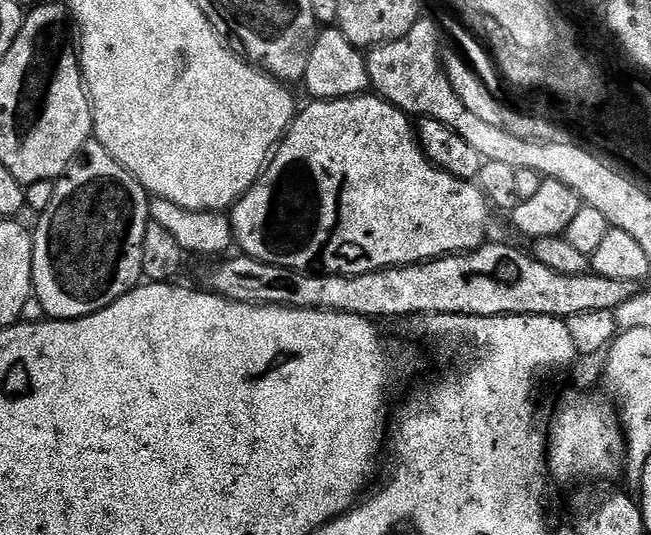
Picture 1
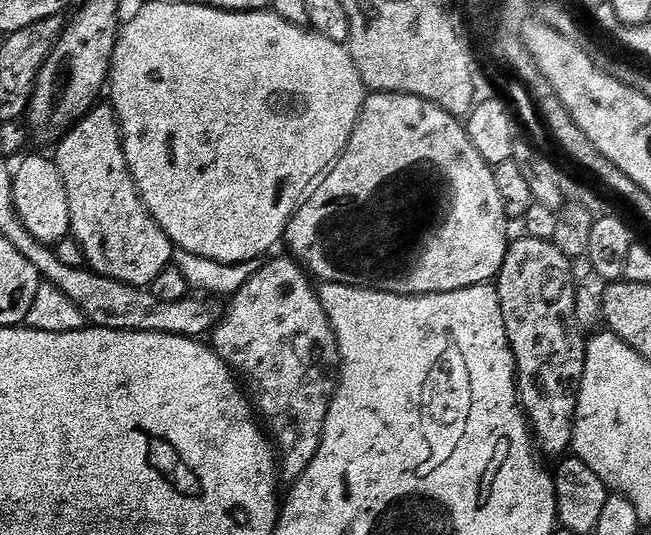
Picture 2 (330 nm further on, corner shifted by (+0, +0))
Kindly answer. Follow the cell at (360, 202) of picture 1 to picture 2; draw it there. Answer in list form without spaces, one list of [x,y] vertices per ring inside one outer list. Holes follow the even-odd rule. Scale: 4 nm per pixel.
[[[373,92],[364,101],[364,109],[346,150],[332,165],[327,175],[309,191],[304,203],[292,215],[292,220],[284,231],[284,240],[289,248],[287,251],[317,281],[330,284],[353,284],[355,288],[377,288],[379,292],[393,292],[403,296],[442,294],[495,281],[502,270],[502,262],[506,262],[510,243],[510,235],[508,236],[510,218],[506,214],[502,193],[498,190],[498,182],[494,182],[492,170],[493,165],[487,164],[482,154],[474,150],[468,137],[467,127],[457,117],[451,116],[436,104],[431,104],[428,100],[417,96],[407,96],[397,92]]]

